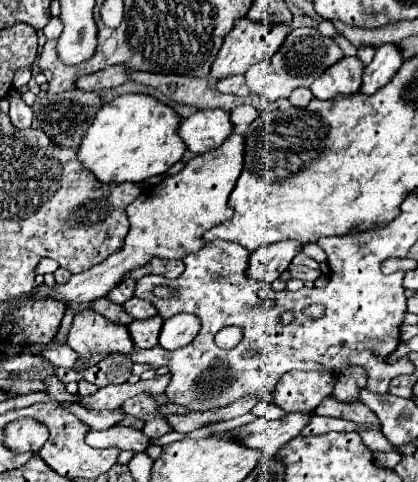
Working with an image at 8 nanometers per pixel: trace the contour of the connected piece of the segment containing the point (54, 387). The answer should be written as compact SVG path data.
M52 375L43 380L46 383L46 392L48 395L58 402L78 403L80 396L78 394L70 394L66 391L65 385L63 385L59 379Z

